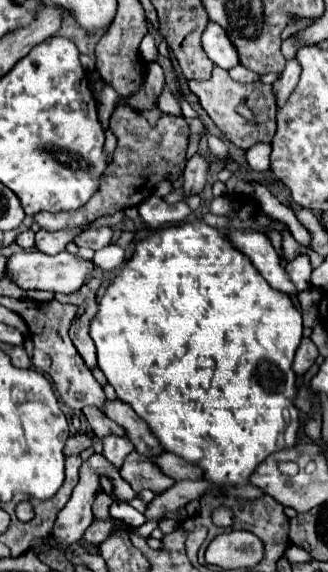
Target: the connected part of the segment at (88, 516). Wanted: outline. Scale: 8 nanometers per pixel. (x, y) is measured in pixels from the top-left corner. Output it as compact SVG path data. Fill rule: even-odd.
M102 453L90 455L90 457L82 463L82 467L80 467L80 481L78 481L78 485L74 487L74 493L72 493L70 501L68 501L66 507L58 513L58 519L56 519L52 537L50 537L50 545L64 549L64 547L76 543L76 541L84 535L84 531L90 527L90 523L92 523L92 503L94 503L94 517L96 517L96 519L100 519L100 521L108 521L108 519L110 519L110 497L102 493L100 479L98 479L100 475L110 477L110 481L112 481L112 493L110 493L110 497L112 497L114 501L118 501L118 503L128 503L130 499L136 497L136 492L120 477L118 469L116 469L114 465L110 465L110 461L108 461Z

